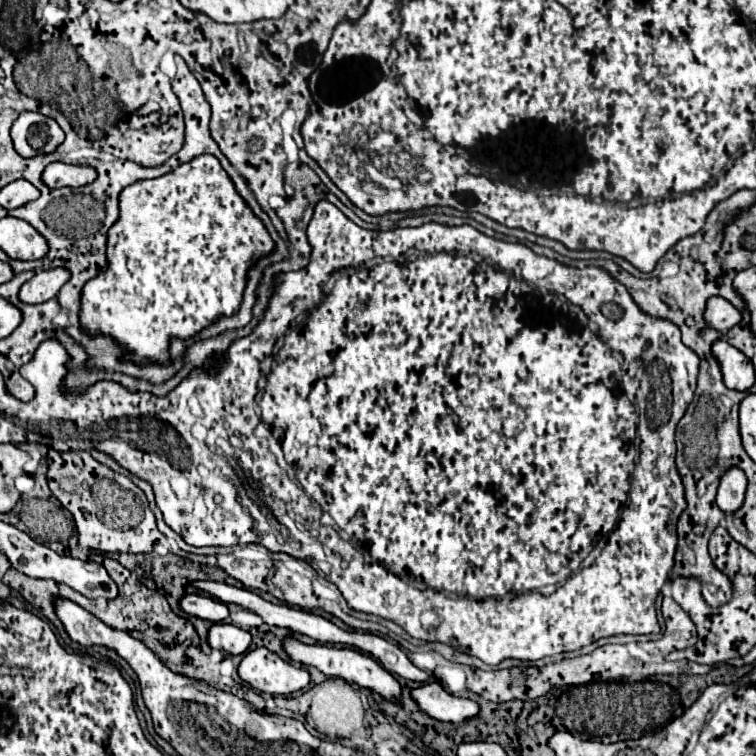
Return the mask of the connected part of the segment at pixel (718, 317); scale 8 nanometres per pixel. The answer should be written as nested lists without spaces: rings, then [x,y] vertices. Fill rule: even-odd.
[[[714,296],[706,302],[706,326],[718,330],[718,332],[726,332],[732,326],[736,326],[740,322],[740,312],[724,298]]]

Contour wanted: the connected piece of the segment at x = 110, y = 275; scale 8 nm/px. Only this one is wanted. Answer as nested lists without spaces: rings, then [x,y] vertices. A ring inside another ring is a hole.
[[[200,154],[160,178],[130,184],[122,190],[118,206],[118,222],[114,222],[106,238],[108,268],[82,288],[80,326],[88,336],[110,336],[122,350],[122,362],[168,366],[172,364],[170,342],[174,338],[188,340],[218,318],[238,314],[248,272],[256,266],[258,258],[274,252],[276,244],[212,154]]]

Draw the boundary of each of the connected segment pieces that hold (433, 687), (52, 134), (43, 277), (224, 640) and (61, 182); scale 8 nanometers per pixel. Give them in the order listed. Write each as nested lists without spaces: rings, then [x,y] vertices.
[[[438,682],[412,688],[410,696],[420,706],[422,712],[426,712],[430,718],[440,722],[462,722],[478,714],[476,702],[468,698],[456,698],[444,692],[444,688]]]
[[[22,112],[10,130],[14,150],[24,158],[52,154],[62,142],[64,132],[56,120],[40,112]]]
[[[52,268],[36,272],[18,292],[18,298],[24,304],[42,304],[54,298],[60,288],[70,280],[70,272],[64,268]]]
[[[212,624],[208,630],[208,644],[210,648],[224,650],[228,654],[244,654],[246,648],[250,646],[250,632],[234,626],[234,624]]]
[[[52,162],[50,166],[44,168],[42,172],[42,182],[50,188],[80,188],[90,182],[94,182],[96,170],[90,166],[72,166],[72,164],[62,164],[62,162]]]

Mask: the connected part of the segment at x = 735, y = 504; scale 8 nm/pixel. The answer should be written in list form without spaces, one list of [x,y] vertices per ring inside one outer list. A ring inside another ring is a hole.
[[[732,466],[720,478],[720,486],[718,486],[718,494],[716,494],[716,504],[724,512],[736,512],[742,506],[744,492],[746,492],[746,474],[740,468]]]

